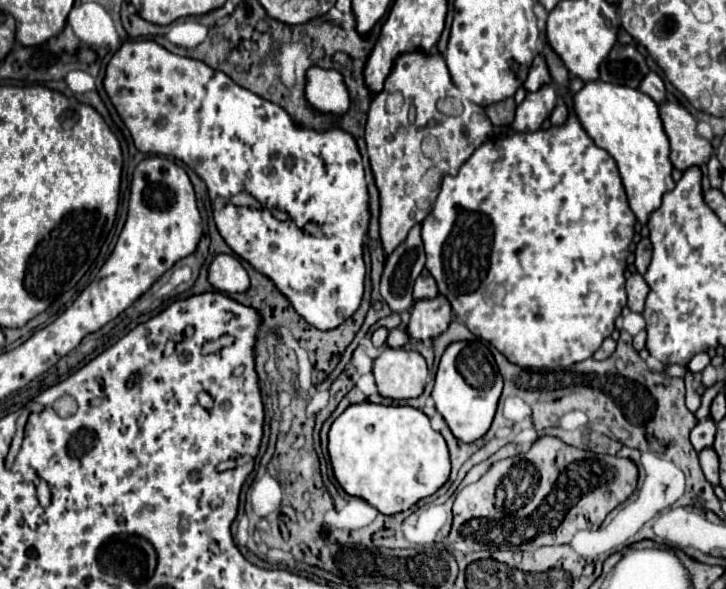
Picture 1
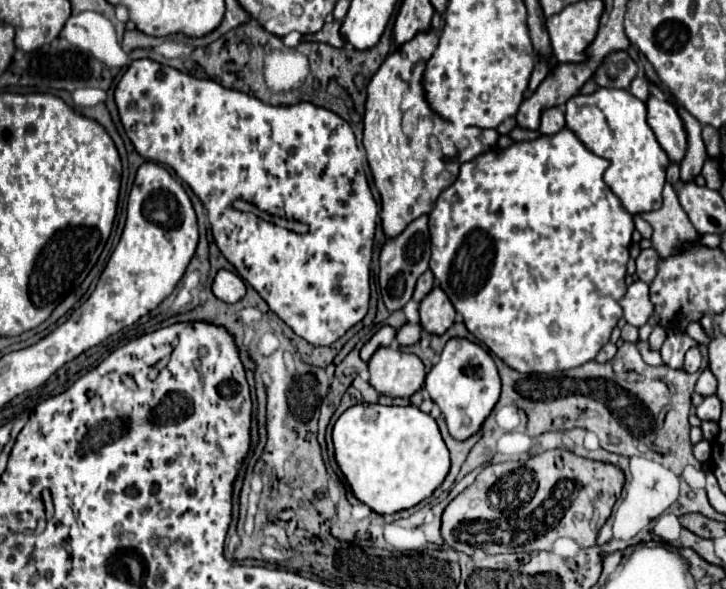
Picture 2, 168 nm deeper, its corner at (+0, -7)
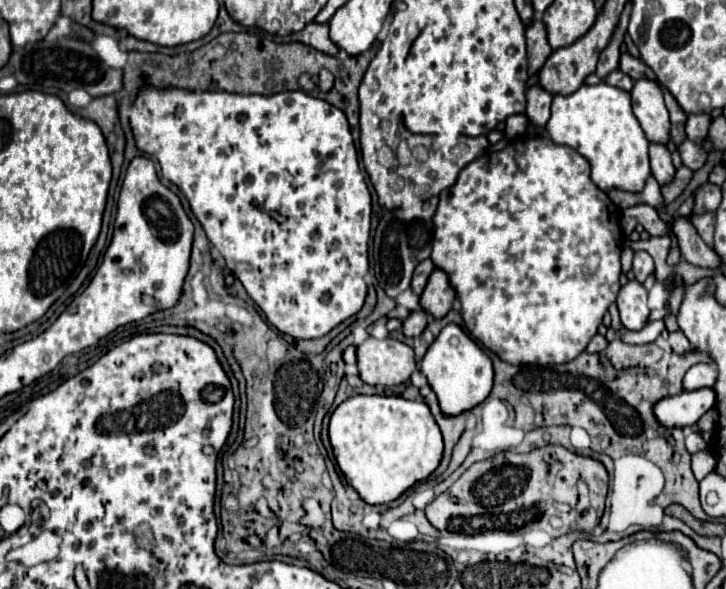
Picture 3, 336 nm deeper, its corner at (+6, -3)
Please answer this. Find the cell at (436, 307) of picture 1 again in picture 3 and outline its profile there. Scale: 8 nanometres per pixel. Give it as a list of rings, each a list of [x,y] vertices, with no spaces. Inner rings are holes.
[[[435,269],[421,295],[421,307],[435,319],[441,319],[447,315],[453,301],[455,301],[455,289],[451,287],[447,273],[443,269]]]

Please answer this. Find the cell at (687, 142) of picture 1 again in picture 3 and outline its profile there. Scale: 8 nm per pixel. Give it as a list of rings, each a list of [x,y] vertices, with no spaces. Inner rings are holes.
[[[641,77],[631,89],[631,103],[637,121],[641,123],[649,141],[667,143],[669,139],[669,111],[663,101],[663,91],[657,81]]]

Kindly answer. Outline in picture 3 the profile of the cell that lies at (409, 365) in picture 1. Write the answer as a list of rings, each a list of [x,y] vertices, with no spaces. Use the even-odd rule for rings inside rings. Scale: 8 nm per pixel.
[[[367,337],[357,345],[359,377],[369,385],[399,385],[415,371],[413,349],[397,339]]]

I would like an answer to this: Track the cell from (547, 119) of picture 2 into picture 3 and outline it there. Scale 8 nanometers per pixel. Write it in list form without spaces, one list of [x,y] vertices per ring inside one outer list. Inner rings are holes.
[[[533,85],[527,91],[527,117],[535,127],[543,127],[549,119],[551,113],[551,99],[553,95],[549,91],[545,91],[541,85]]]

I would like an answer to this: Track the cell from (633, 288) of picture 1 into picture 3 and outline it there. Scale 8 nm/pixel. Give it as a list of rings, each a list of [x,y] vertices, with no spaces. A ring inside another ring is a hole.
[[[629,281],[621,287],[617,295],[617,307],[621,315],[623,327],[631,331],[639,331],[647,325],[649,307],[647,307],[647,291],[639,281]]]

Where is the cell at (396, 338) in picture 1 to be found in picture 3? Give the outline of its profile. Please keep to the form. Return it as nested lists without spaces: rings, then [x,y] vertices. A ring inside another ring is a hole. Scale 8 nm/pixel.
[[[419,309],[419,311],[413,311],[405,321],[403,321],[403,333],[407,337],[419,337],[423,333],[423,329],[427,327],[429,323],[429,313]]]

